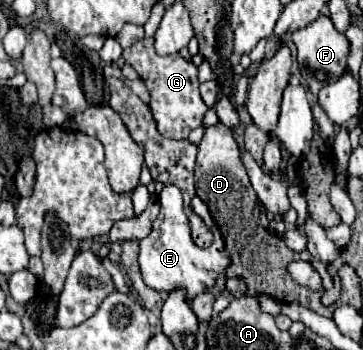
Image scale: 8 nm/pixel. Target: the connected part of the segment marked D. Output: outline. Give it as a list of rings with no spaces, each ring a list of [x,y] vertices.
[[[218,122],[216,126],[208,126],[202,142],[198,144],[196,194],[208,204],[216,222],[222,226],[226,248],[228,248],[228,254],[230,254],[230,260],[232,260],[232,266],[226,272],[228,278],[242,276],[246,280],[248,288],[250,288],[250,294],[264,292],[264,294],[270,294],[270,296],[278,298],[280,302],[298,302],[304,308],[310,308],[320,316],[332,318],[336,308],[334,306],[324,308],[324,304],[320,302],[322,292],[312,292],[312,290],[296,284],[286,272],[288,262],[310,260],[320,270],[320,274],[324,278],[324,288],[332,288],[332,278],[326,270],[326,264],[318,262],[308,252],[298,254],[298,252],[288,250],[280,236],[276,236],[272,232],[266,232],[258,224],[258,220],[260,220],[258,204],[260,202],[256,198],[256,192],[252,190],[252,184],[250,184],[248,174],[244,170],[244,164],[240,160],[240,148],[238,148],[238,142],[234,138],[234,132],[232,132],[232,128],[224,126],[222,122]]]

